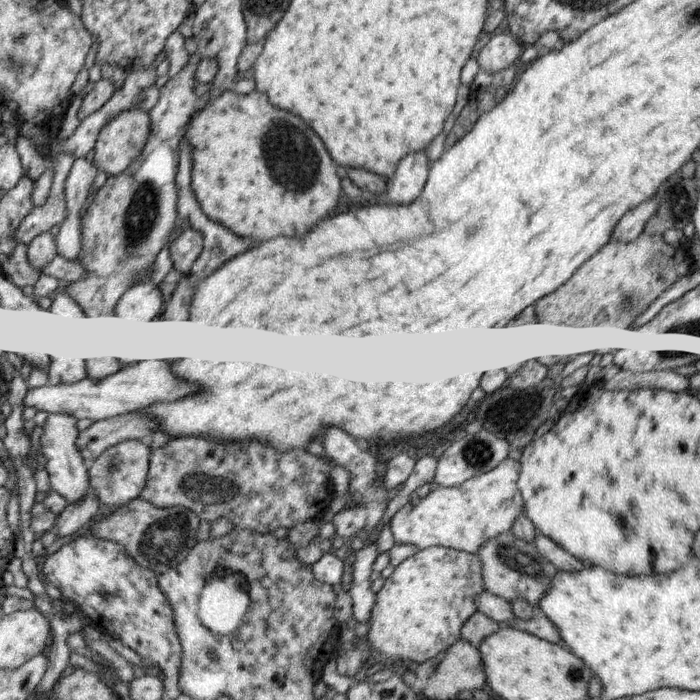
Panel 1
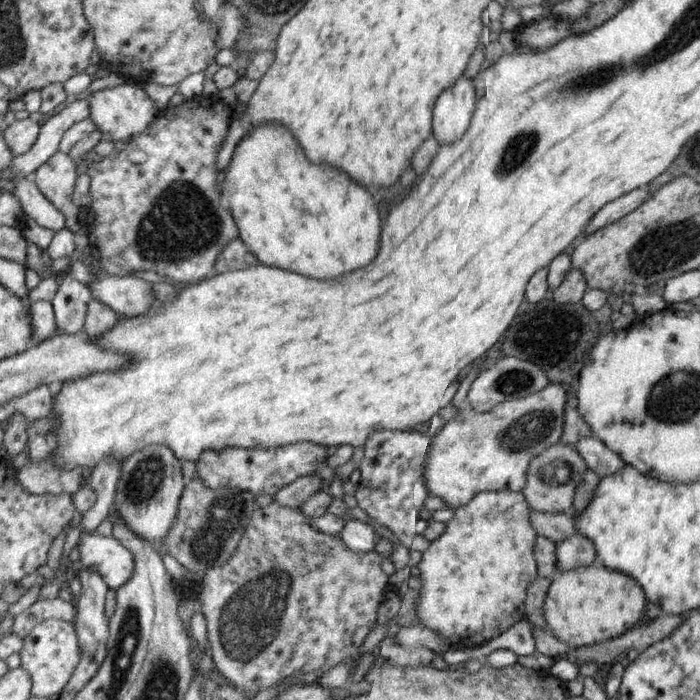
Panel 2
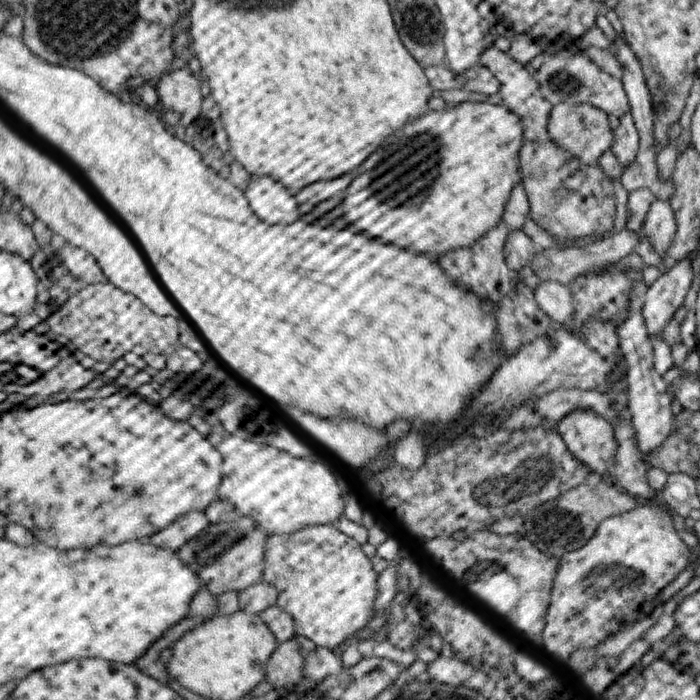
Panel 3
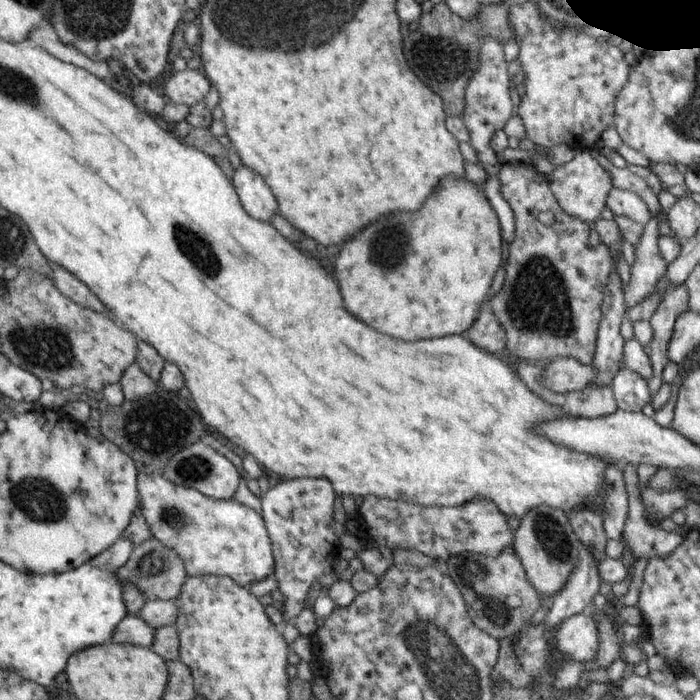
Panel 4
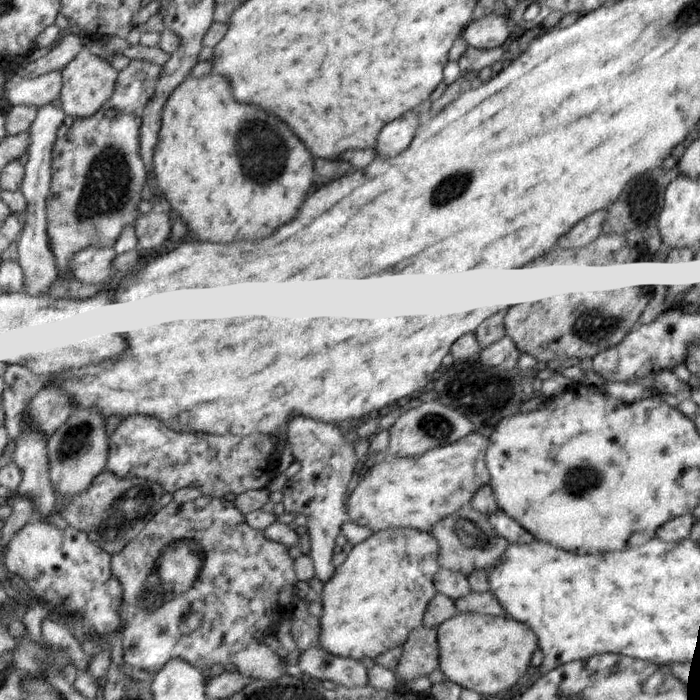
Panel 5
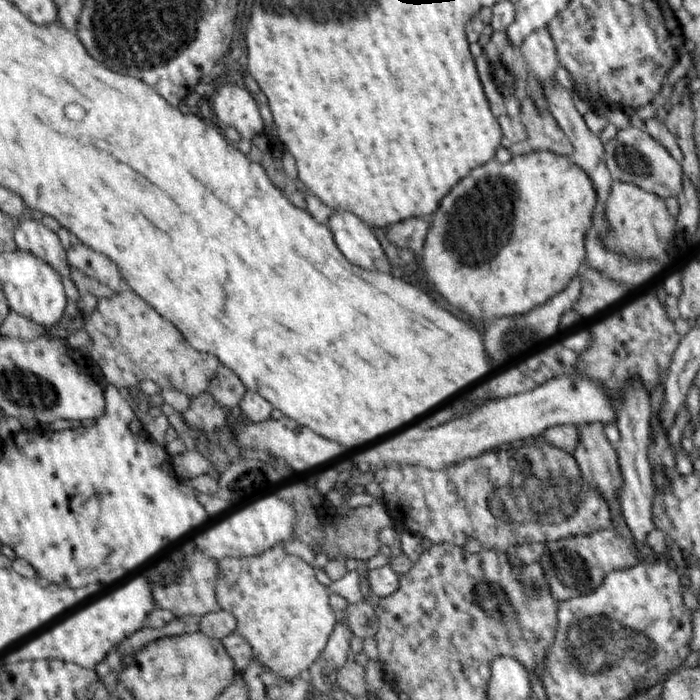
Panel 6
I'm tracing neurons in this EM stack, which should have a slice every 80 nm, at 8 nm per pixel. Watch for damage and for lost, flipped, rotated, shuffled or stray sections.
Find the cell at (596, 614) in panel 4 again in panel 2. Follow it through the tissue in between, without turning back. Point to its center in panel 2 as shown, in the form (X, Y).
(92, 622)

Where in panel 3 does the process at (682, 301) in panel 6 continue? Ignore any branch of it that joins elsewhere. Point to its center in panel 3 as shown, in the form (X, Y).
(658, 226)

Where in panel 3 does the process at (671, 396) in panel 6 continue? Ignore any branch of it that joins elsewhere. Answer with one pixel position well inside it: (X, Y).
(665, 296)

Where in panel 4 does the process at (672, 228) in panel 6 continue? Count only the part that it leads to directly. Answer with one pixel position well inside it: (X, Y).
(580, 186)

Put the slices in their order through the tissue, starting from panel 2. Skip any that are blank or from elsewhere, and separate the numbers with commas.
2, 4, 5, 1, 3, 6

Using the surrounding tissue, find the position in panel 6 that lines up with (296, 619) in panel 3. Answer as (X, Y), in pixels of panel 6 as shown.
(258, 646)

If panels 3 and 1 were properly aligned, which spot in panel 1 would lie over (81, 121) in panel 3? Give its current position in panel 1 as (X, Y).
(594, 67)

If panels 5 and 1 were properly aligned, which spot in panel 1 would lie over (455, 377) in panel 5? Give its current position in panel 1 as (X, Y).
(487, 405)

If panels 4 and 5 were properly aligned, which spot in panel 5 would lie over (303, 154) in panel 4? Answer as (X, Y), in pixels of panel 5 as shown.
(362, 81)

